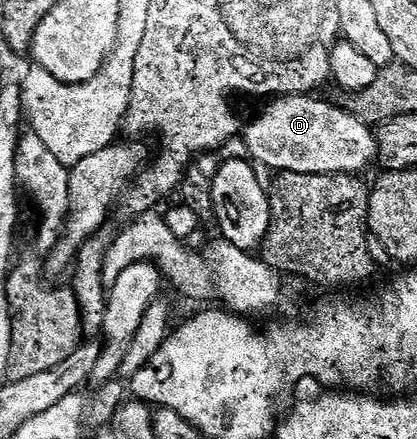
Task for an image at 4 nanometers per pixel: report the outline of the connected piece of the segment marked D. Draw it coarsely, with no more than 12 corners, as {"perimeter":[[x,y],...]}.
{"perimeter":[[285,95],[248,127],[246,154],[280,171],[359,175],[372,128]]}

